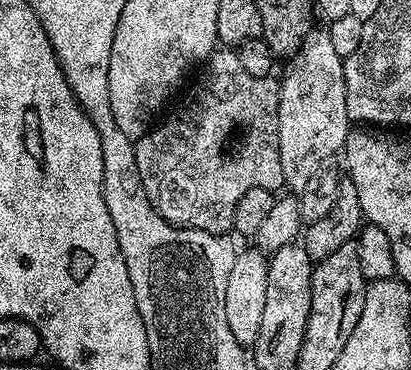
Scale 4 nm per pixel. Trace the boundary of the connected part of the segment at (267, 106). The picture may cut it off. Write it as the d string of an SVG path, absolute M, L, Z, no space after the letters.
M215 49L210 58L205 60L201 68L202 76L198 84L190 91L186 104L179 109L175 115L170 115L162 124L159 122L149 133L142 135L139 139L133 140L134 156L136 157L136 169L140 173L140 181L146 190L146 196L150 199L151 205L160 212L169 223L176 227L195 227L198 231L207 231L213 235L225 236L234 226L234 214L236 205L248 189L268 189L277 192L286 182L284 169L280 165L280 137L278 136L278 101L280 98L280 83L274 77L252 77L240 65L240 57L234 49Z

